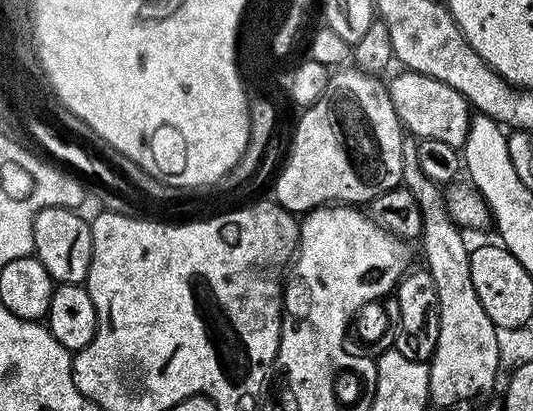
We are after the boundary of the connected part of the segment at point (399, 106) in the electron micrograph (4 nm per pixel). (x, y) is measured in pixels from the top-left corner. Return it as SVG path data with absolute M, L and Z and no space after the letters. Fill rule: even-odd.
M405 69L399 72L399 75L388 83L388 90L396 117L403 128L419 141L424 139L444 141L444 145L462 149L468 137L472 116L470 102L460 93L456 93L452 85L444 85L444 81L436 81L436 77L428 77Z

